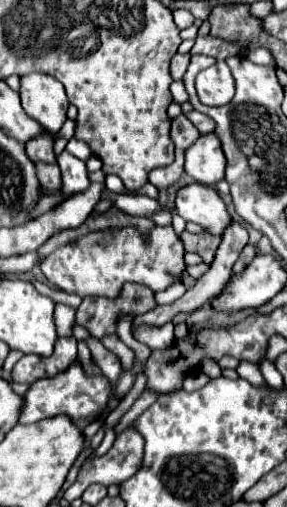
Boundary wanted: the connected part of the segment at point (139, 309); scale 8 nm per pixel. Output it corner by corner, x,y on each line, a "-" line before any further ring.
127,282
119,296
87,296
77,308
77,322
85,326
91,336
103,340
105,336
117,334
117,322
125,316
139,316
157,306
155,294
149,286

